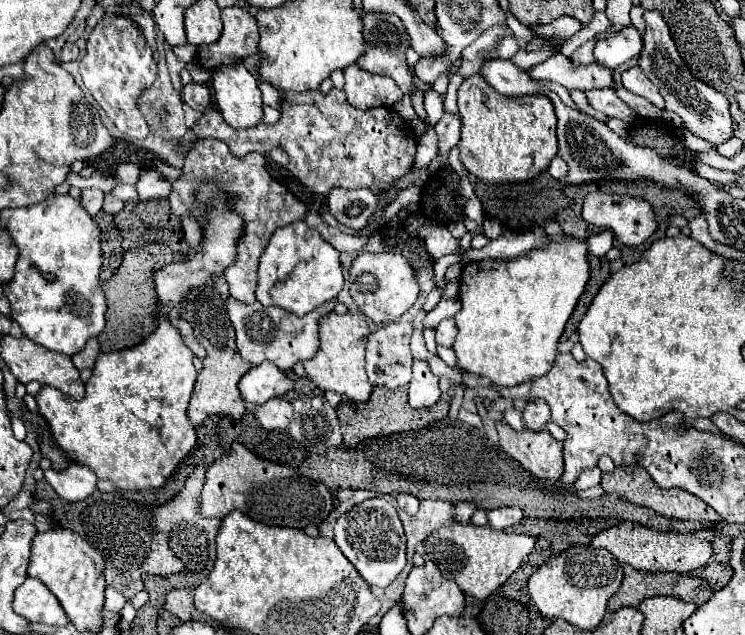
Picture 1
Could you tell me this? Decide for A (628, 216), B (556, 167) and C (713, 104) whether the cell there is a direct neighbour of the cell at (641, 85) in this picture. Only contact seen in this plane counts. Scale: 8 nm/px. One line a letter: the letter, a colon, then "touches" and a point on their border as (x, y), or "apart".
A: apart
B: apart
C: touches (653, 83)

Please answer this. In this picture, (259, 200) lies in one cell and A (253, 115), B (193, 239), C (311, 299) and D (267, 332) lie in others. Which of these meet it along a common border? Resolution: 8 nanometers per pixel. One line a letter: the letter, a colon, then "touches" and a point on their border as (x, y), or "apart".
A: apart
B: touches (191, 216)
C: touches (263, 252)
D: touches (242, 301)

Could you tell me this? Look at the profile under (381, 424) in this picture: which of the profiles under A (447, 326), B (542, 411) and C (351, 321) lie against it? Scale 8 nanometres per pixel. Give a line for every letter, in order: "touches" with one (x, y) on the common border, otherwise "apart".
A: apart
B: apart
C: touches (358, 401)

